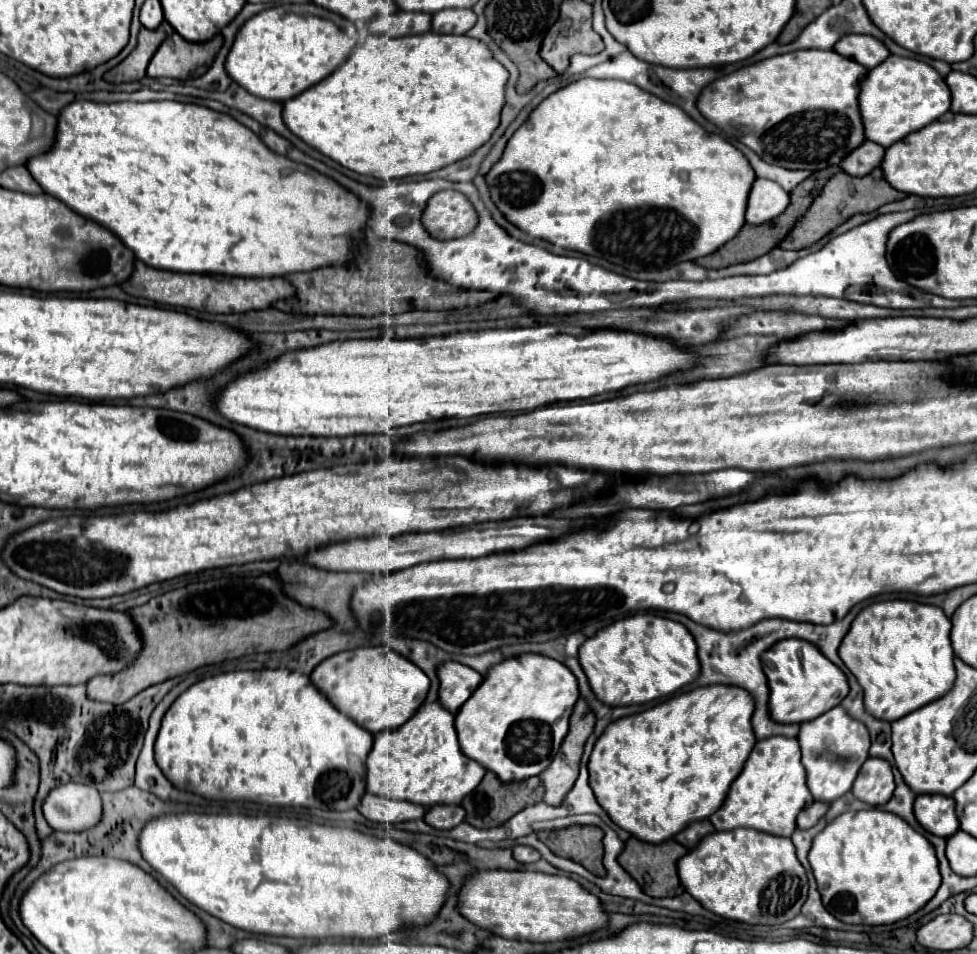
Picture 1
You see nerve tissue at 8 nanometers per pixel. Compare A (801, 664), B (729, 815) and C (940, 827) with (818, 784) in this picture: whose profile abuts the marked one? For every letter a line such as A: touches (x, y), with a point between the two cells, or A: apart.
A: touches (820, 714)
B: touches (804, 769)
C: apart

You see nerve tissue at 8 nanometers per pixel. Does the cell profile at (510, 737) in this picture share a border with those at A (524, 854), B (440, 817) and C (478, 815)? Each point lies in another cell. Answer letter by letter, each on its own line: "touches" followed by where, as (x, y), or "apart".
A: apart
B: apart
C: touches (510, 781)

